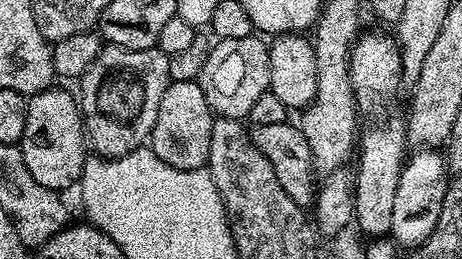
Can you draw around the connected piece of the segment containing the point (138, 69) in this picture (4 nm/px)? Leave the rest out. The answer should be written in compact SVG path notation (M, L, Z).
M106 43L81 75L79 107L87 144L96 155L114 160L131 154L152 137L159 98L171 82L169 59L160 48L131 50Z

